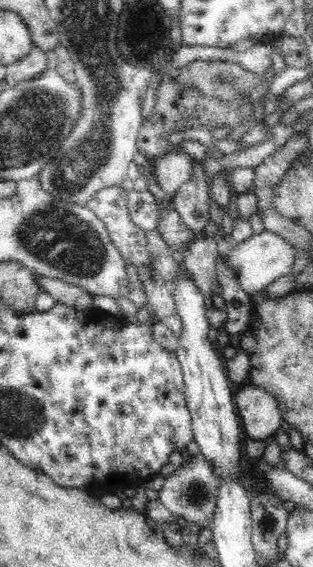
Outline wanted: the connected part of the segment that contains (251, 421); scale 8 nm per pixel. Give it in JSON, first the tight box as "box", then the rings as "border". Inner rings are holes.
{"box":[233,383,282,439],"border":[[[253,383],[244,385],[233,401],[241,417],[242,429],[251,439],[271,439],[280,429],[282,417],[279,402],[264,389],[255,387]]]}

